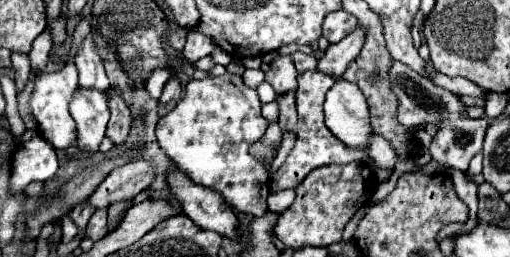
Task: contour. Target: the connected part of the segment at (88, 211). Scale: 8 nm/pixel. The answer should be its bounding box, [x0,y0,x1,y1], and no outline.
[71,205,95,229]

